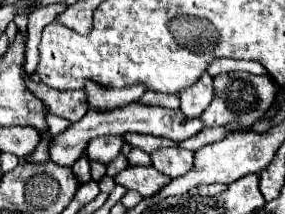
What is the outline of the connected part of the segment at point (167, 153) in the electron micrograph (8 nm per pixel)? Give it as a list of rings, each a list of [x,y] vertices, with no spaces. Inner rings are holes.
[[[166,147],[166,149],[158,149],[152,155],[152,165],[168,175],[168,177],[182,177],[182,173],[188,173],[190,169],[194,169],[192,161],[194,161],[194,153],[186,151],[182,147]]]

